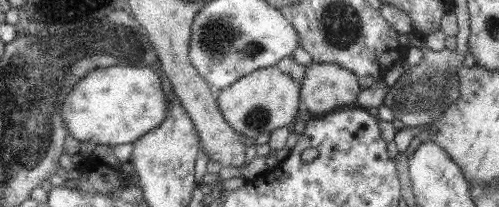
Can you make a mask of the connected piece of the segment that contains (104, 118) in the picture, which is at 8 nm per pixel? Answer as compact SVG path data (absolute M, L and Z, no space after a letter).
M111 66L87 72L61 107L67 133L80 142L109 147L134 143L165 119L167 98L161 78L149 66Z

